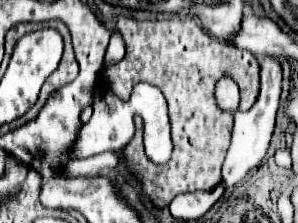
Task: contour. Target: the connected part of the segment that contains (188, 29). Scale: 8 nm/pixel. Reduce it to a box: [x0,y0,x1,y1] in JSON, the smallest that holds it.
[102,16,260,206]

